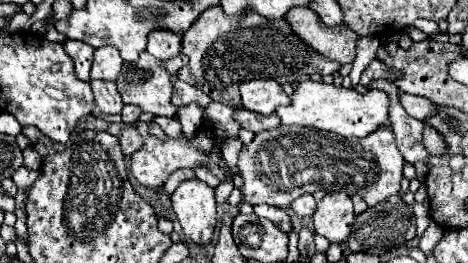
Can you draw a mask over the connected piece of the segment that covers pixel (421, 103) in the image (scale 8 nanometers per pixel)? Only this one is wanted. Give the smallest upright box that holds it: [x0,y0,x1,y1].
[399,90,437,120]

